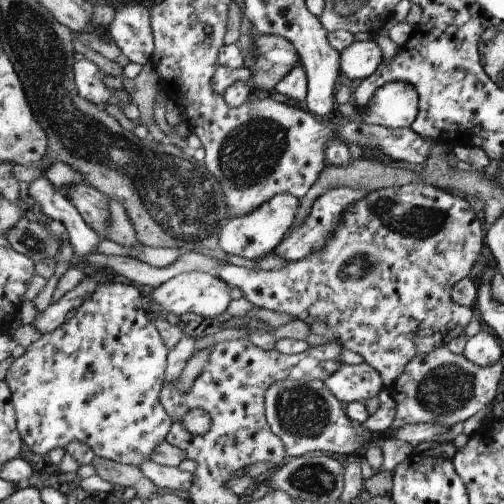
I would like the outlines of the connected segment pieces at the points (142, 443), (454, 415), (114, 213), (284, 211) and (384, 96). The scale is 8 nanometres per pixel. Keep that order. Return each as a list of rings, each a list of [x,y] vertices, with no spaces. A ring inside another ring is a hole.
[[[114,281],[104,284],[91,295],[90,299],[83,303],[81,308],[76,310],[72,319],[66,320],[57,330],[45,333],[43,338],[40,338],[34,345],[26,347],[23,356],[15,359],[12,368],[7,373],[6,381],[10,384],[12,403],[18,413],[19,432],[22,440],[33,454],[47,454],[53,448],[59,447],[65,450],[71,441],[79,441],[89,445],[97,456],[139,467],[154,454],[158,444],[162,443],[170,434],[171,427],[174,426],[175,422],[173,418],[171,420],[149,420],[151,412],[159,406],[159,394],[161,394],[161,388],[165,384],[165,370],[168,367],[170,348],[165,346],[165,341],[162,339],[157,325],[150,319],[145,304],[145,292],[141,292],[138,285]]]
[[[439,347],[428,353],[415,355],[405,366],[404,371],[394,382],[395,396],[393,400],[396,404],[395,417],[389,429],[406,426],[415,423],[439,423],[440,425],[451,427],[457,422],[464,421],[481,408],[490,404],[497,392],[497,384],[503,372],[502,366],[493,363],[489,366],[480,367],[469,362],[462,354],[454,355],[447,350],[447,347]]]
[[[109,198],[108,203],[111,209],[110,229],[105,239],[113,240],[117,244],[124,247],[136,246],[140,242],[138,240],[136,228],[130,219],[123,203],[114,198]]]
[[[291,193],[275,196],[256,211],[245,216],[229,219],[220,232],[220,246],[229,255],[235,254],[250,260],[263,258],[274,252],[279,243],[286,238],[289,228],[295,222],[295,212],[299,206],[298,197]]]
[[[403,81],[385,83],[365,106],[364,120],[395,130],[408,127],[418,111],[418,96],[410,84]]]

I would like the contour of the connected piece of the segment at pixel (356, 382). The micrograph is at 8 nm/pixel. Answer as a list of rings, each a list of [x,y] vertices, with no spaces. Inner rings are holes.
[[[365,362],[360,365],[341,363],[323,384],[345,405],[354,402],[365,404],[367,399],[375,398],[384,386],[379,373]]]

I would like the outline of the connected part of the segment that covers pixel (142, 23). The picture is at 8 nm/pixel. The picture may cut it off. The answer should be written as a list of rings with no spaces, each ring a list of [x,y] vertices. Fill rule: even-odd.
[[[132,2],[117,10],[108,26],[115,40],[119,40],[122,54],[143,66],[151,62],[155,52],[150,12],[151,8]]]

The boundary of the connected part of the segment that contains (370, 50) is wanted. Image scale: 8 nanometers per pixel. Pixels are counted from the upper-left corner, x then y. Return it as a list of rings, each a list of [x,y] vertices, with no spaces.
[[[374,40],[355,41],[340,56],[341,70],[353,83],[366,79],[382,61],[382,52]]]

